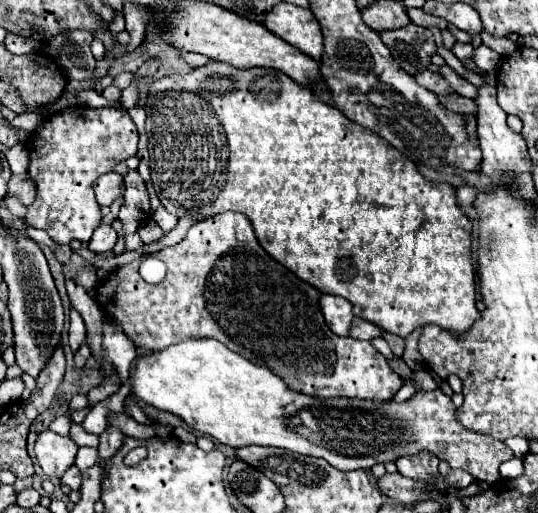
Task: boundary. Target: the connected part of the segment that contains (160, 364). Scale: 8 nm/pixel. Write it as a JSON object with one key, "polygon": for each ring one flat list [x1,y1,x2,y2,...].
{"polygon":[[189,338,169,348,137,356,131,368,131,392,149,406,179,416,187,426,231,448,243,448,251,444,285,448,299,454,323,458,339,470,371,468,375,462,385,464,405,454,431,450,433,454,437,454,437,458,447,460,451,468,467,470,475,480,495,482,501,478,501,462,513,458,513,452,503,442,465,428,457,420,457,410,451,398,445,396,441,388,433,392,417,392,411,400,405,400,401,404,381,404,359,398,313,398,299,392,291,392,285,382,277,378,277,374,263,366,255,366,253,362,241,358,213,338]]}

